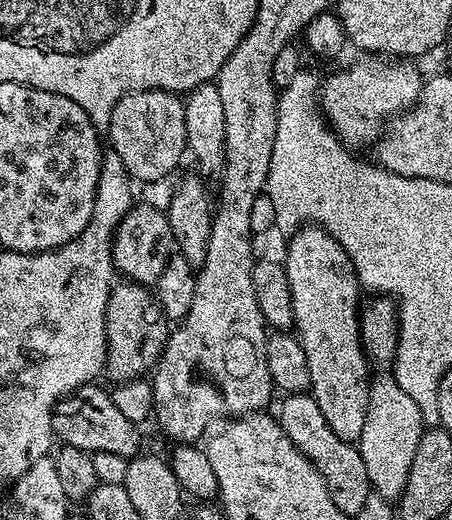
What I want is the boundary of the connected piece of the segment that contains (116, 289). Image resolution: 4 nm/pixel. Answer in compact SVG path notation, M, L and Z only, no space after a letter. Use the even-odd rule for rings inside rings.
M135 282L113 283L112 293L106 306L106 356L104 358L104 372L112 382L147 377L160 361L164 346L168 343L170 328L163 319L156 320L155 314L152 313L152 304L154 308L153 293L145 285Z

